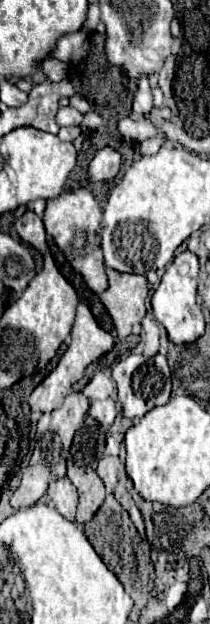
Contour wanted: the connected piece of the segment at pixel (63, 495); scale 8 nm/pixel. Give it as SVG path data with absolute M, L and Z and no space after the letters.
M63 477L63 479L57 479L49 485L49 491L47 495L51 497L51 501L55 503L57 511L67 517L69 521L75 519L75 509L77 509L77 489L75 485Z

